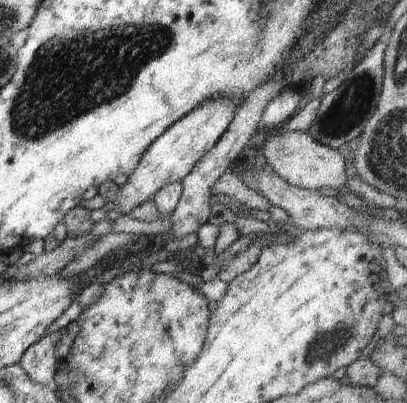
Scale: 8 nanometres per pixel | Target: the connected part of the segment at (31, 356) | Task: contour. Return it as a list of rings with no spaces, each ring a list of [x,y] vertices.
[[[63,329],[43,336],[24,352],[19,364],[22,370],[30,376],[32,382],[53,387],[56,364],[59,359],[56,356],[56,343],[65,332],[66,330]]]

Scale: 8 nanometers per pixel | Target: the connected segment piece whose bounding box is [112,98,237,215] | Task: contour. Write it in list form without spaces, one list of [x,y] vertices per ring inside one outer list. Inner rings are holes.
[[[230,98],[206,100],[190,114],[172,124],[162,136],[148,146],[134,172],[128,175],[127,182],[119,186],[116,198],[112,201],[115,210],[124,215],[129,214],[146,201],[152,200],[156,192],[160,192],[166,184],[182,182],[188,173],[192,172],[198,160],[208,150],[212,150],[214,144],[220,140],[220,136],[226,132],[236,114],[236,109],[236,104]]]

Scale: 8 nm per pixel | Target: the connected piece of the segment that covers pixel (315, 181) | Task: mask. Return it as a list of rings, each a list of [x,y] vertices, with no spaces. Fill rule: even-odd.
[[[290,130],[284,134],[275,134],[271,131],[263,147],[268,166],[292,186],[320,191],[322,188],[340,190],[346,184],[347,166],[343,156],[337,149],[316,142],[308,132]]]

